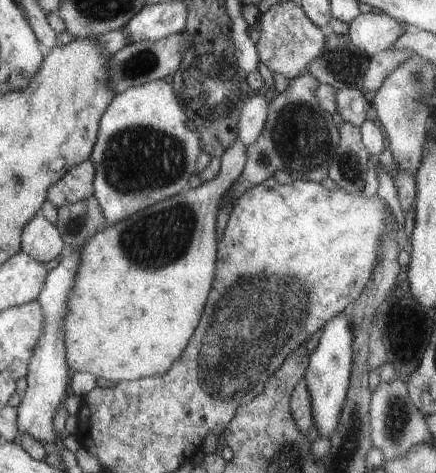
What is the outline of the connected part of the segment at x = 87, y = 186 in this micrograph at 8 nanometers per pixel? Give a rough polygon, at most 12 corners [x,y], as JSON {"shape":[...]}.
{"shape":[[89,159],[49,186],[55,208],[95,194],[96,167]]}

